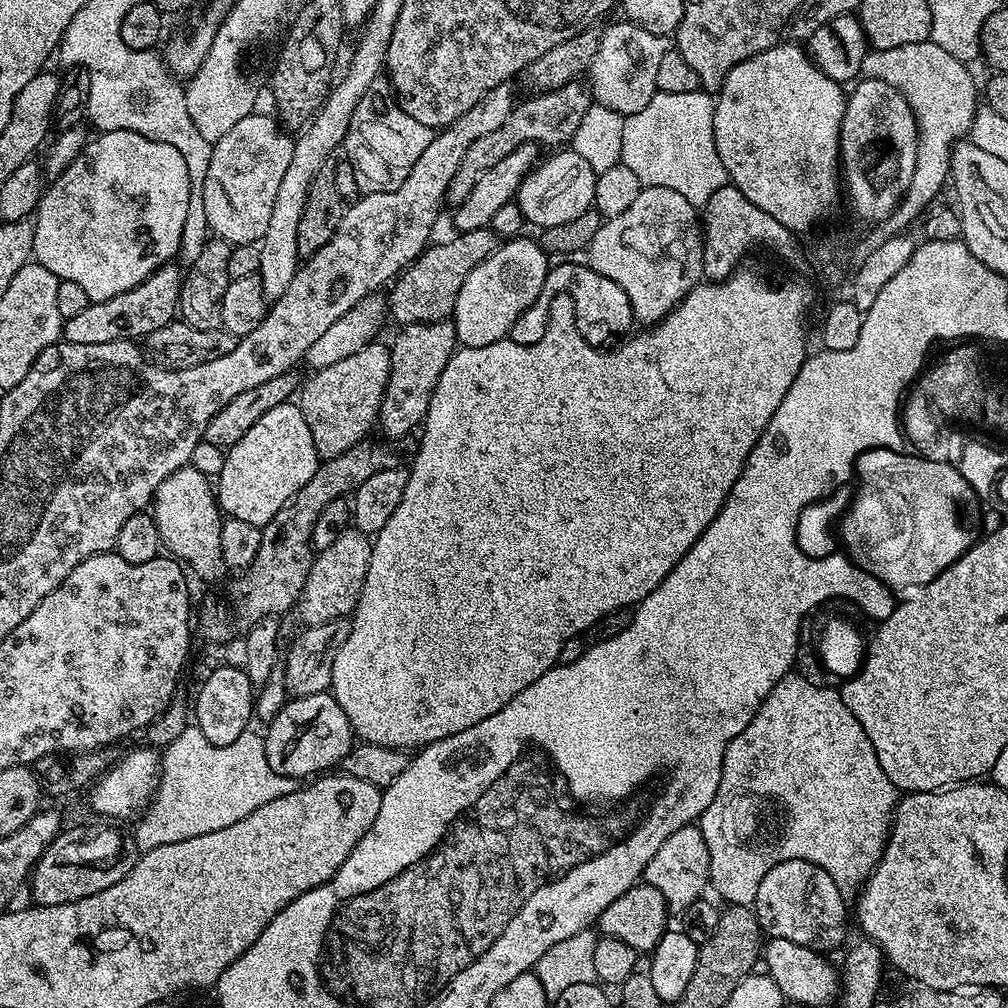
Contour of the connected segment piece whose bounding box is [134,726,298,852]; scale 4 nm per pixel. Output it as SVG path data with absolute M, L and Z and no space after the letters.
M190 726L162 749L160 785L156 787L152 803L135 821L137 849L149 852L154 846L214 834L214 830L242 822L242 818L254 814L258 806L266 806L266 802L274 802L274 798L282 798L282 794L295 792L297 787L297 777L270 770L264 737L259 731L238 734L230 746L214 746L200 728Z

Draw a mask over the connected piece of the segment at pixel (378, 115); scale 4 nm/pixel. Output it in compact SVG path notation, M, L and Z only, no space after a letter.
M377 82L358 102L354 118L350 118L350 130L346 134L342 148L348 151L347 163L354 166L361 193L393 192L406 182L414 162L422 158L422 150L430 146L433 129L422 126L406 110L400 107L391 91L384 92L383 83Z

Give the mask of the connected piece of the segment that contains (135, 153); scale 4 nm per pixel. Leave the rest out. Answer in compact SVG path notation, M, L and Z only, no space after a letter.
M113 127L111 131L102 133L97 140L89 139L84 149L74 158L74 162L70 162L70 166L66 166L66 170L62 170L62 174L49 183L52 185L48 189L46 187L43 189L40 202L36 205L32 226L34 230L32 254L35 263L46 266L46 270L50 270L50 274L54 274L61 281L78 282L78 286L86 290L86 298L94 304L106 302L114 298L114 294L122 294L138 286L146 278L150 278L150 274L157 272L162 265L175 261L182 242L182 226L190 210L190 174L186 174L186 158L182 158L182 154L178 154L174 146L166 146L166 142L154 142L142 134L125 128Z

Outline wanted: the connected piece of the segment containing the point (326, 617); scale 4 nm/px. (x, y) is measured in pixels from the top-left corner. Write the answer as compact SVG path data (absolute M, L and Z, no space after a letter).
M354 526L342 530L338 539L331 546L326 546L326 550L315 553L310 574L302 586L298 601L301 625L325 624L331 620L351 617L362 594L366 570L370 570L371 553L372 540L369 533L359 532Z

